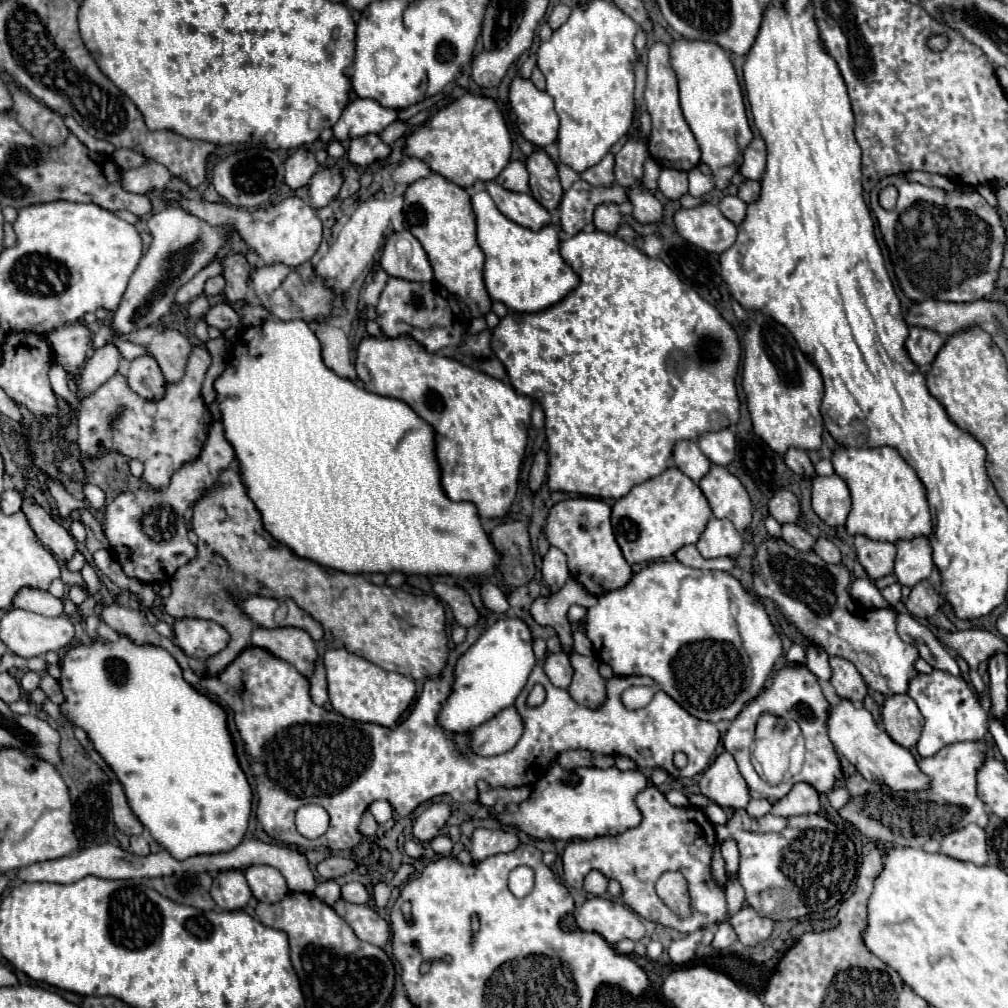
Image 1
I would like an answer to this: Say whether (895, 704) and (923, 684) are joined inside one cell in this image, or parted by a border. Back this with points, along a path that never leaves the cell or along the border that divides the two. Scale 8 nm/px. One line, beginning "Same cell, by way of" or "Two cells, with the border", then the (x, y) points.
Two cells, with the border (907, 694), (914, 699), (920, 713), (923, 715), (922, 732), (919, 734), (915, 747)

